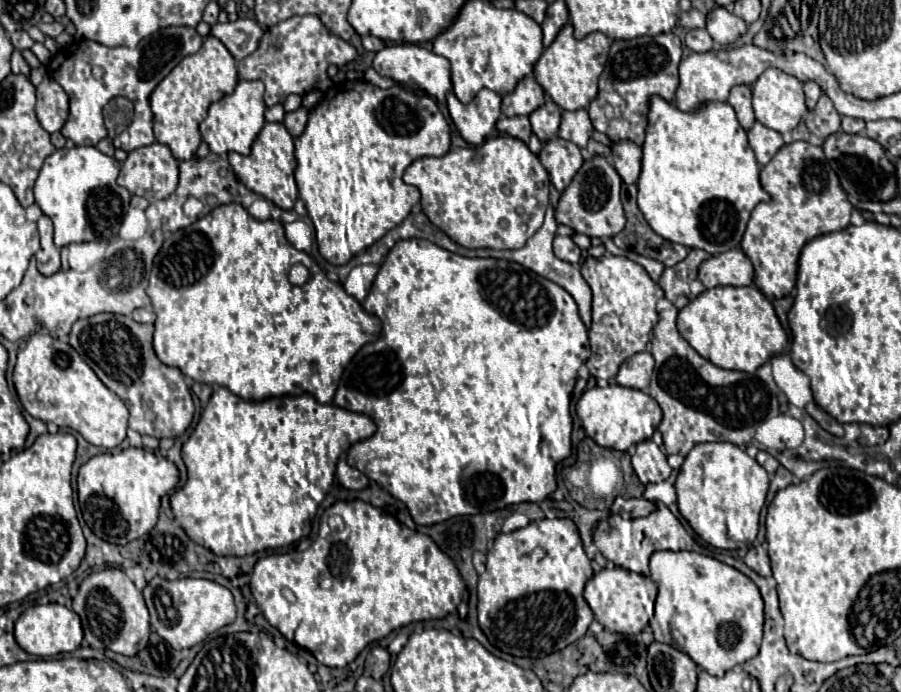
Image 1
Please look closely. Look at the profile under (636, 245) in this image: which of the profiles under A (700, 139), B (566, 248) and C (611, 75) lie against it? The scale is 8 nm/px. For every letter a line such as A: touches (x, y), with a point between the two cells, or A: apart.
A: touches (649, 224)
B: apart
C: apart

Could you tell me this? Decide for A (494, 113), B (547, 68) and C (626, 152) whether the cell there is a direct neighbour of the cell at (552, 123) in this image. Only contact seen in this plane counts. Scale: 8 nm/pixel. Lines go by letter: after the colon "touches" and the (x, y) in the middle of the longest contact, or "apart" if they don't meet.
A: apart
B: touches (554, 102)
C: apart

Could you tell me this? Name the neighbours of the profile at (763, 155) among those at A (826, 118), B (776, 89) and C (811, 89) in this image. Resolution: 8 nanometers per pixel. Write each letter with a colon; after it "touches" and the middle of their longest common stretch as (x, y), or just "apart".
A: apart
B: touches (770, 128)
C: apart

